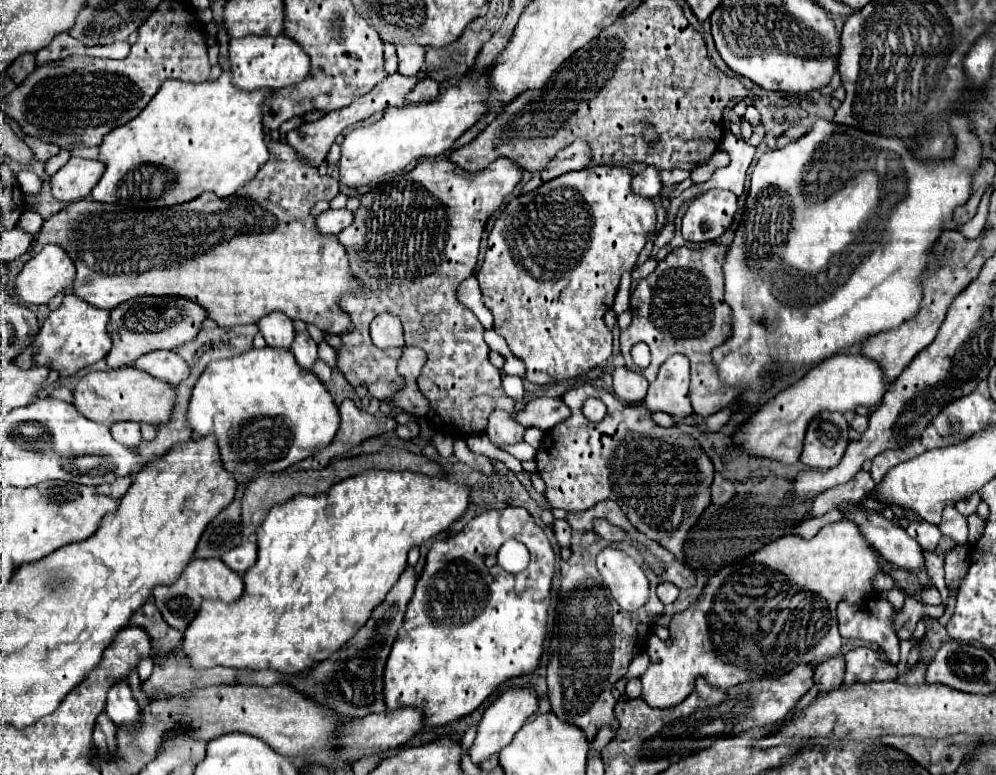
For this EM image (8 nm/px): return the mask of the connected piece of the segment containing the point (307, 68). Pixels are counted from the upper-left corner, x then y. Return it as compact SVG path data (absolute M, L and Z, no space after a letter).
M247 35L239 39L229 41L229 59L231 59L231 73L233 73L233 83L245 91L253 89L281 89L295 85L303 81L311 73L311 61L309 55L301 49L297 41L293 41L287 35Z

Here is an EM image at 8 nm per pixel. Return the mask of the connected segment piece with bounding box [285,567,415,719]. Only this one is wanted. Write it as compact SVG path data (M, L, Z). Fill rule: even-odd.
M407 567L401 573L397 585L387 593L385 601L373 609L369 621L339 651L335 651L329 659L321 661L313 669L313 673L305 677L305 681L293 681L293 677L289 677L285 685L313 697L315 701L321 701L321 705L337 709L343 717L349 719L359 719L371 713L385 711L387 707L383 695L383 671L387 657L391 653L391 645L397 637L397 631L403 625L405 607L413 595L413 587L415 587L415 571L413 567Z

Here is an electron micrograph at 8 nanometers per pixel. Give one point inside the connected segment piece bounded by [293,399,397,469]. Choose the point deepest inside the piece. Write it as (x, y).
(356, 425)

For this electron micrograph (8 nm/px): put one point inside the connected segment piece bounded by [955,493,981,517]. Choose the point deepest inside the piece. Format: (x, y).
(969, 506)

